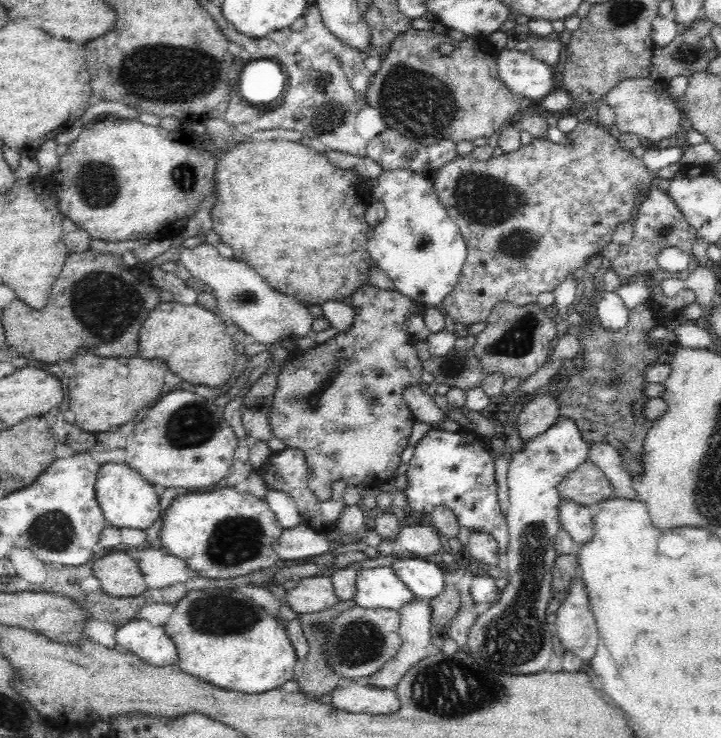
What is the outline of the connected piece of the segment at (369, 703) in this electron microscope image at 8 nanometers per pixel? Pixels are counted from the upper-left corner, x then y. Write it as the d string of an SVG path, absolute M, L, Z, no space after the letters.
M362 682L338 686L330 693L331 705L346 712L387 715L398 710L400 706L394 688L382 688Z

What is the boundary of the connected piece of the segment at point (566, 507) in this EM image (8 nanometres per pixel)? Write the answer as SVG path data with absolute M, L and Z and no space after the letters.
M560 496L558 511L561 529L570 535L576 549L592 538L593 516L589 507Z

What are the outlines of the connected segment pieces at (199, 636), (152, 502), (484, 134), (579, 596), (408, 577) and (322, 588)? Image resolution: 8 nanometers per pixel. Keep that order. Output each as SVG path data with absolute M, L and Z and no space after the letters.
M189 590L163 624L177 650L177 666L218 688L256 694L292 680L297 662L286 628L258 606L248 592Z
M107 462L96 472L94 484L95 499L100 505L107 526L114 526L120 530L148 529L160 516L158 495L154 493L153 484L126 463Z
M406 30L382 50L379 69L368 84L365 104L378 109L385 128L394 129L426 147L438 144L441 140L450 140L455 145L476 138L492 142L501 128L515 122L519 109L526 103L521 95L512 92L500 80L498 53L488 36L460 36L452 32L440 35L433 31Z
M580 576L573 580L572 586L561 599L553 626L554 635L566 651L588 663L596 652L599 632L588 607L588 595Z
M404 554L390 565L390 569L416 598L433 599L446 583L444 572L431 559Z
M329 573L299 579L294 588L286 590L286 604L299 615L325 611L338 602Z

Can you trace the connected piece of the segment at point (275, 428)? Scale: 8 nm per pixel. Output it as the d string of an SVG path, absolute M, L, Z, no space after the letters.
M369 282L360 285L360 288L357 288L356 292L352 292L347 302L350 307L352 307L352 311L354 311L352 326L344 333L337 333L324 344L318 344L314 349L303 351L295 355L292 359L289 359L289 363L286 364L284 369L277 375L278 390L276 390L276 398L274 398L272 412L270 412L270 427L273 436L282 440L282 442L286 444L286 447L298 448L301 452L304 452L309 468L308 486L318 497L318 500L321 501L328 500L330 486L333 482L338 480L344 480L349 485L354 486L360 483L369 486L375 480L387 480L396 472L396 468L400 465L401 453L407 448L412 425L416 422L404 401L404 389L423 384L421 375L425 372L423 362L418 358L414 340L409 335L405 323L409 316L424 309L424 305L400 294L396 289L385 291L381 288L376 288L376 286L372 286Z

